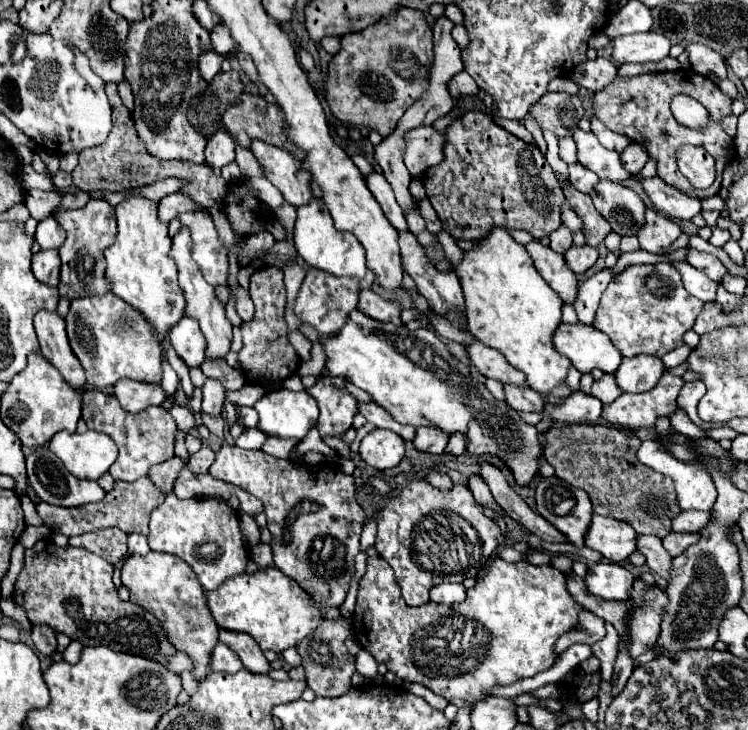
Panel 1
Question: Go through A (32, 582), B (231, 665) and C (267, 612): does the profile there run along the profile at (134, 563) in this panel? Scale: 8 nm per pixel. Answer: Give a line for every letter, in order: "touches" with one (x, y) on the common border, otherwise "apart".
A: touches (159, 621)
B: touches (210, 655)
C: touches (209, 610)

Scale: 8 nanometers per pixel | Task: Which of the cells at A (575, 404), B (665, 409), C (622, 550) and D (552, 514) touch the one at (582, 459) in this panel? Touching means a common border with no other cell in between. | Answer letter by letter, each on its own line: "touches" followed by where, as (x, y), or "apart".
A: touches (576, 422)
B: touches (616, 426)
C: touches (617, 519)
D: touches (577, 487)

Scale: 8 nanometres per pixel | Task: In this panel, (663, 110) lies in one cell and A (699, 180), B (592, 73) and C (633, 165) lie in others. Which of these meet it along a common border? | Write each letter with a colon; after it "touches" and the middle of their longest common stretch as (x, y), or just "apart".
A: touches (685, 176)
B: touches (605, 87)
C: touches (643, 147)

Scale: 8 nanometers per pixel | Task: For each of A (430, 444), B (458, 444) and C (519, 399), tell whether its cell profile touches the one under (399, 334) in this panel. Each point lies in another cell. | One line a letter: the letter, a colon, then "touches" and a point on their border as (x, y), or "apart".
A: touches (435, 425)
B: touches (465, 436)
C: touches (511, 406)

